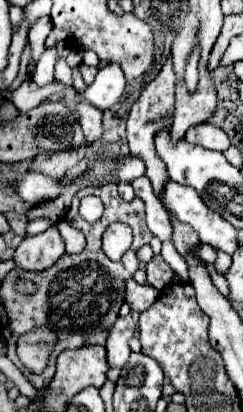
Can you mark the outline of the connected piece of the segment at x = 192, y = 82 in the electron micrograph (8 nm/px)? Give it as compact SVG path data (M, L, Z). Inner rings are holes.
M198 50L192 52L188 68L186 68L186 86L190 86L190 90L194 90L198 84Z

